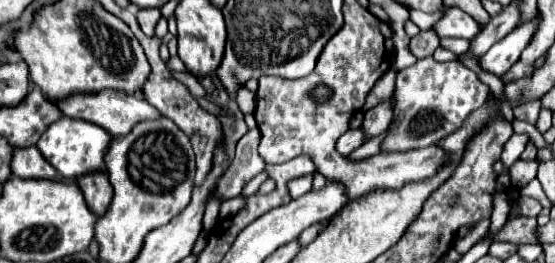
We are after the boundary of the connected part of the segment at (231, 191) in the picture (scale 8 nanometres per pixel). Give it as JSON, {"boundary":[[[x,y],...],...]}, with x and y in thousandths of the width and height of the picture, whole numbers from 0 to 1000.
{"boundary":[[[456,487],[449,494],[431,540],[427,540],[427,586],[420,616],[409,631],[405,662],[395,684],[395,707],[387,722],[387,745],[398,745],[402,760],[423,753],[434,738],[438,707],[459,677],[467,654],[477,646],[477,608],[467,593],[463,555],[467,555],[467,494]]]}

